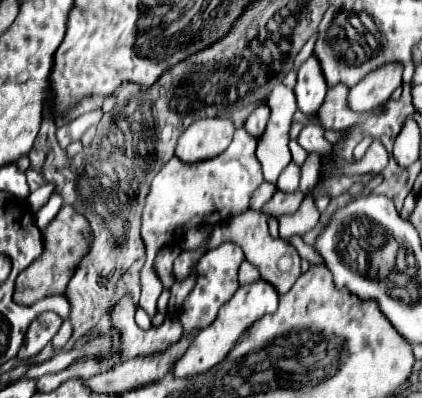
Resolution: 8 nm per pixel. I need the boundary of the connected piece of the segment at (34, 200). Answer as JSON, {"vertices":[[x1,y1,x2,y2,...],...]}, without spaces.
{"vertices":[[44,184,44,186,40,186,38,190,30,192,29,196,26,198,26,202,32,206,32,210,34,210,34,212,38,212,38,210,48,202,48,198,50,198,50,194,52,194,52,192,54,192,54,186]]}

